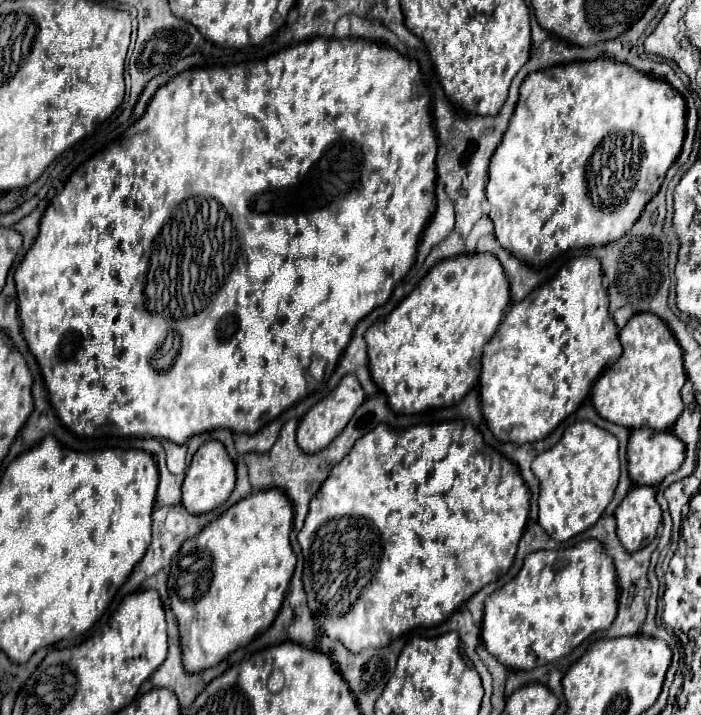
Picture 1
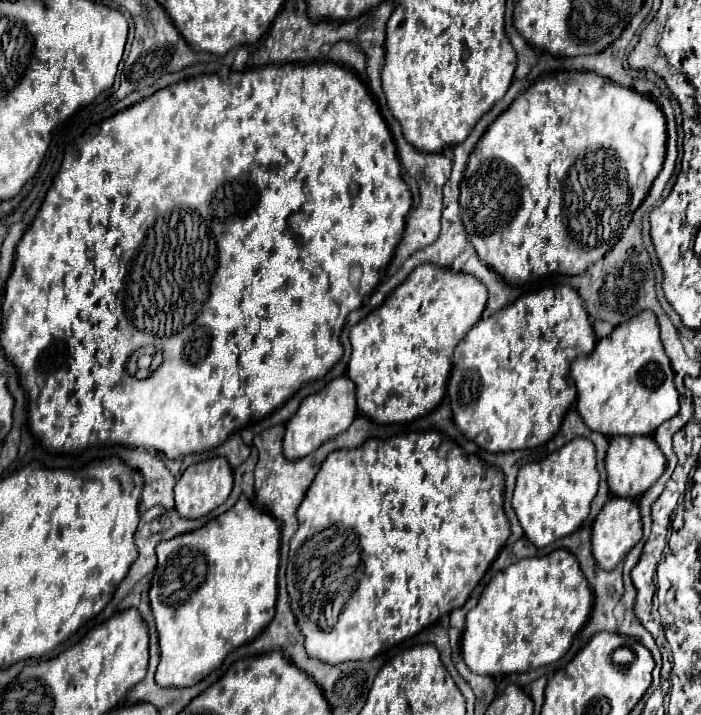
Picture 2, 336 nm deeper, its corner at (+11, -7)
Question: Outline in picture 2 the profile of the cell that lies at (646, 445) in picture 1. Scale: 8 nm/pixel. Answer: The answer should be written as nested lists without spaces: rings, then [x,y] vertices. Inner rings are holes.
[[[625,436],[611,438],[605,456],[607,482],[611,494],[623,498],[639,498],[645,490],[649,490],[649,486],[657,482],[657,478],[661,478],[665,464],[667,460],[661,454],[657,442],[653,442],[653,438],[625,438]]]

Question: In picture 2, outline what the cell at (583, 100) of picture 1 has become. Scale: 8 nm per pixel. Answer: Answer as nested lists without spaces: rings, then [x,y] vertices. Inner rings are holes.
[[[559,70],[519,94],[471,150],[461,182],[461,220],[479,258],[509,286],[545,274],[583,274],[617,244],[665,158],[667,126],[657,102],[595,72]]]

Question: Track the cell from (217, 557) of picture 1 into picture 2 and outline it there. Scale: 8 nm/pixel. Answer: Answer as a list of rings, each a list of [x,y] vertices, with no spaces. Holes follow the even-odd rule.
[[[239,498],[231,510],[209,520],[203,528],[157,546],[159,562],[149,588],[149,604],[161,648],[161,660],[155,674],[159,686],[195,686],[219,668],[229,652],[251,642],[269,626],[275,616],[279,546],[281,526],[277,518],[267,510],[253,506],[247,498]]]

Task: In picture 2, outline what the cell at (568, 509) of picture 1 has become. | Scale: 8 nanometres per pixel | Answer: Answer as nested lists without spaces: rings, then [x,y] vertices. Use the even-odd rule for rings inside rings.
[[[573,438],[547,458],[525,464],[517,476],[513,510],[527,540],[537,548],[545,548],[575,532],[589,514],[589,504],[597,494],[597,482],[599,472],[595,468],[595,448],[587,438]]]

